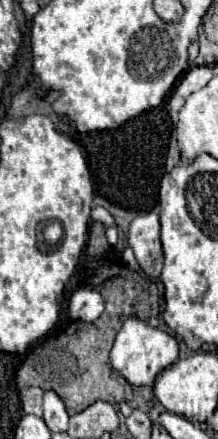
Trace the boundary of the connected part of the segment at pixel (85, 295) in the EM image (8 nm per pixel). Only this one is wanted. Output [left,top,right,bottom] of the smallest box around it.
[68,288,104,322]

